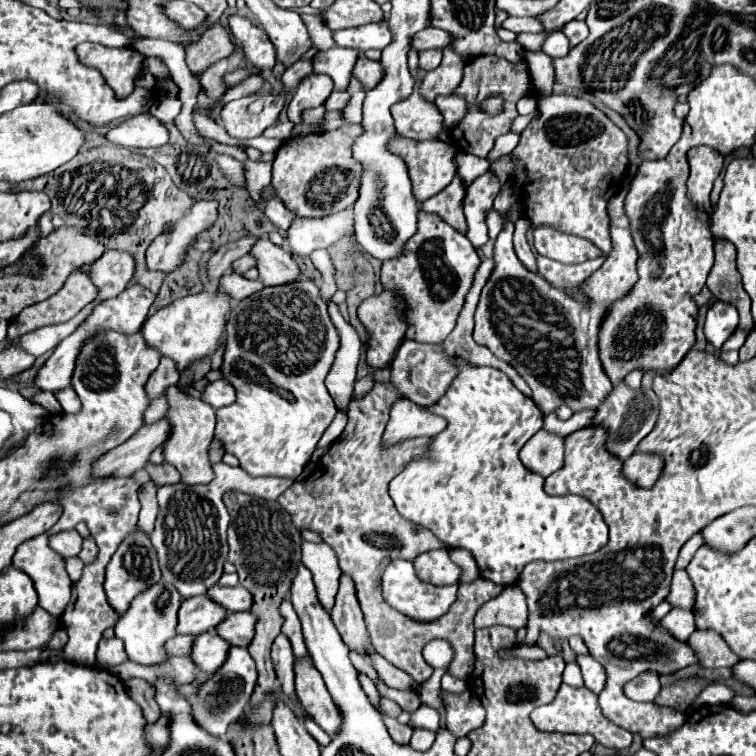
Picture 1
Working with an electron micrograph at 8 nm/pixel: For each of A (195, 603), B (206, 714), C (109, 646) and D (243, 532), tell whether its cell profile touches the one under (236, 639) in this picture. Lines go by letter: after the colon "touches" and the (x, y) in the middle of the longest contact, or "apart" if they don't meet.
A: touches (220, 621)
B: touches (238, 646)
C: apart
D: touches (254, 627)

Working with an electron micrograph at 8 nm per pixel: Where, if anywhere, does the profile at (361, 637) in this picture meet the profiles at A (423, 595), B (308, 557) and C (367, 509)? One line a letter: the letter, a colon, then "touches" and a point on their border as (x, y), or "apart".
A: apart
B: touches (336, 593)
C: touches (359, 605)

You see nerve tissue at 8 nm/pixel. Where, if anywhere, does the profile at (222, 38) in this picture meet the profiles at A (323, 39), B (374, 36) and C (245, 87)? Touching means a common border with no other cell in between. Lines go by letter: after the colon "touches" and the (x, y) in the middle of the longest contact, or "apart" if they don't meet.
A: apart
B: apart
C: apart

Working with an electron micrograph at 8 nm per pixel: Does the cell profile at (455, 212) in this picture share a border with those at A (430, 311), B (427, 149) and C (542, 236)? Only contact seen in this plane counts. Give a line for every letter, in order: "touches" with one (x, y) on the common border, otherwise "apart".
A: touches (444, 220)
B: touches (439, 192)
C: apart

